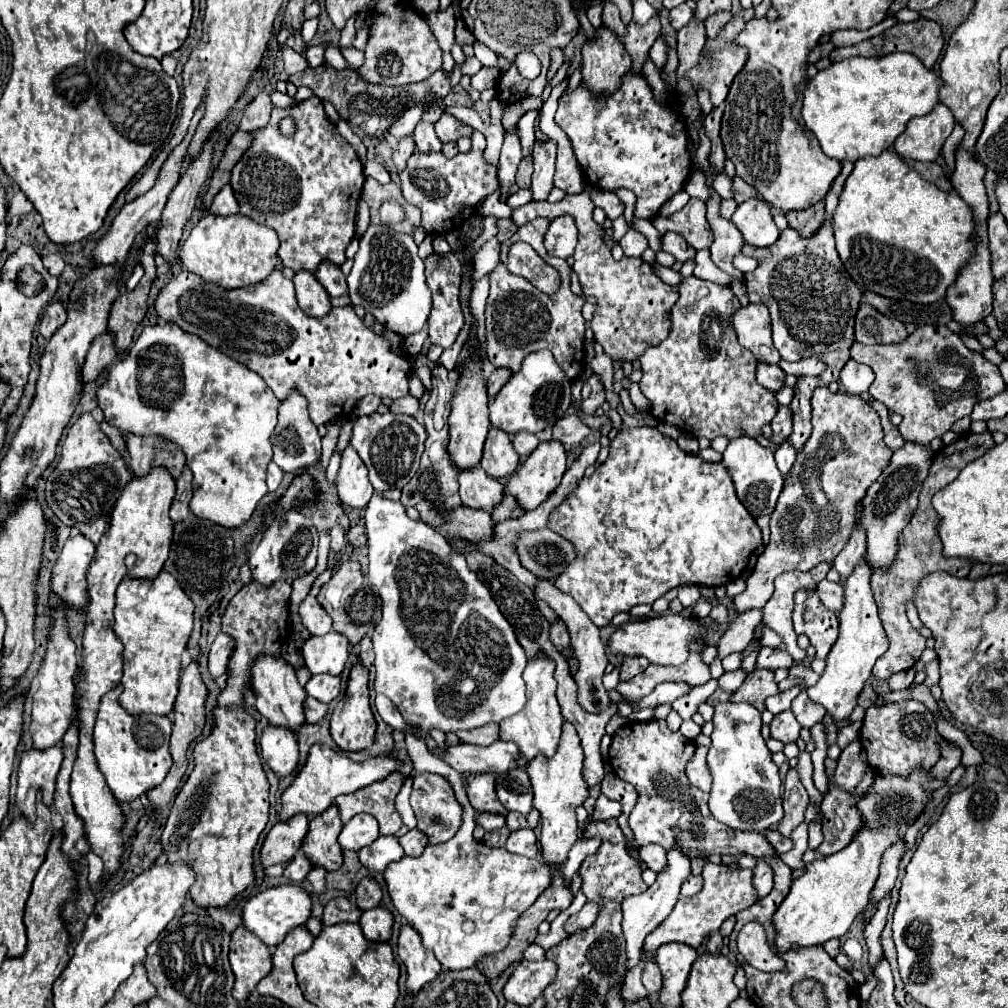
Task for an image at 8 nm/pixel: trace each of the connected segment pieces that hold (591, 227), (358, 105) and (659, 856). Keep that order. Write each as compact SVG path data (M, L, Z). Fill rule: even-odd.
M583 191L579 195L565 195L559 203L539 201L539 203L527 203L518 207L513 213L515 225L525 225L537 217L544 217L553 221L560 215L571 215L575 219L575 225L579 229L579 241L575 249L575 273L579 275L581 289L585 297L595 299L595 315L591 319L591 329L595 333L595 341L603 345L605 353L615 361L615 369L621 367L621 361L635 361L643 355L647 347L659 345L663 339L667 339L671 331L671 307L679 297L677 287L665 285L657 275L653 275L653 269L643 259L623 257L621 261L615 261L611 257L611 249L603 243L601 225L593 221L593 209L589 191Z
M327 63L315 67L315 69L309 67L309 69L301 71L301 73L291 75L289 79L297 87L301 87L301 85L309 87L321 101L331 101L335 105L335 109L339 111L341 119L345 119L351 127L357 127L357 129L365 131L371 137L385 135L389 123L395 121L397 117L401 117L405 109L415 107L417 103L425 101L429 95L439 95L437 87L449 87L449 73L443 73L443 71L435 71L429 79L413 83L413 85L387 87L387 85L367 83L355 71L349 71L349 69L337 71Z
M645 845L639 851L639 855L653 873L663 871L663 867L667 865L667 851L663 847L659 847L659 845Z

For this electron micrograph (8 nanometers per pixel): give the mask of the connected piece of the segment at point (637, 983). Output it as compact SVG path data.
M641 957L641 963L635 969L631 969L627 973L627 977L625 977L625 983L623 983L623 989L621 989L621 997L625 1001L629 1001L629 1003L647 997L647 991L645 991L643 983L641 983L641 971L643 971L643 965L645 963L647 963L647 959Z

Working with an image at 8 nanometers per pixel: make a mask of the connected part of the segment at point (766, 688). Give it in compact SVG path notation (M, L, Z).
M755 669L751 675L747 675L743 685L731 695L731 701L733 703L749 701L753 707L759 707L759 711L763 711L765 697L775 695L775 693L779 693L779 689L777 689L773 671L771 669Z

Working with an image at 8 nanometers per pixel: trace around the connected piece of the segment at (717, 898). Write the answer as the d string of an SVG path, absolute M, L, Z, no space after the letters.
M707 863L703 867L703 889L693 897L679 897L671 915L651 933L643 943L643 951L647 951L647 959L655 955L655 951L665 943L685 943L697 949L703 939L721 927L721 923L737 915L743 909L749 909L755 903L755 889L753 889L753 871L751 869L729 869L725 865Z

